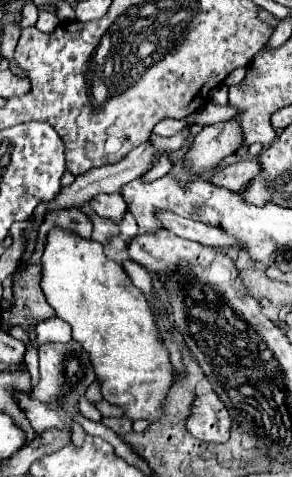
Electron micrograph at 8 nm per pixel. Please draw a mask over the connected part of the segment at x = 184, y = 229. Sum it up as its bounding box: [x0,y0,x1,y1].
[155,210,241,248]

